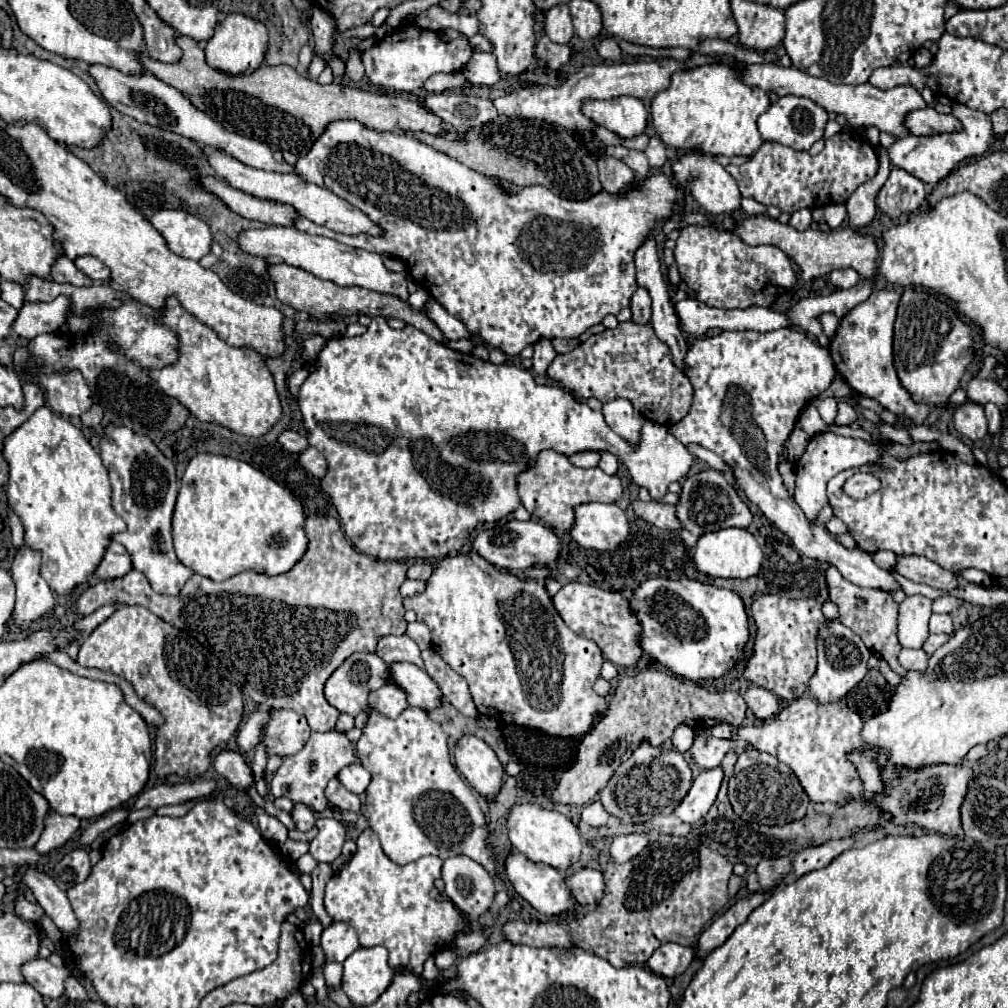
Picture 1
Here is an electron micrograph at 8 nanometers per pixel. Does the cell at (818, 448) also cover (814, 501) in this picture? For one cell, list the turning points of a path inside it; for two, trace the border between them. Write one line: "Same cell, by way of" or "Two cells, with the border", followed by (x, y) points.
Same cell, by way of (813, 484)

